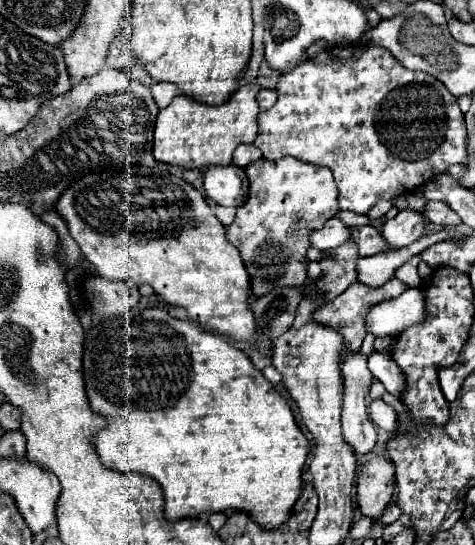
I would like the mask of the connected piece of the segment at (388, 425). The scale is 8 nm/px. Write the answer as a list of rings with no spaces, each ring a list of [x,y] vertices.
[[[373,400],[371,402],[369,416],[379,428],[383,428],[387,432],[393,432],[395,426],[397,426],[397,412],[389,404],[385,404],[383,400]]]

